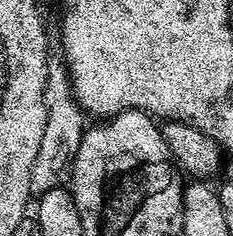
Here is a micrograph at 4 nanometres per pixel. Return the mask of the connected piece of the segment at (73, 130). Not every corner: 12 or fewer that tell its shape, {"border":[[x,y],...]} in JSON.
{"border":[[48,61],[45,133],[31,193],[64,181],[81,144],[84,113],[66,65]]}

